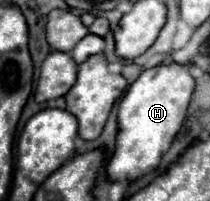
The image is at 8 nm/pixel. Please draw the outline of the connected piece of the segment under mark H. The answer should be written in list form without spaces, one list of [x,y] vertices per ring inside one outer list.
[[[158,65],[144,69],[142,75],[128,87],[118,103],[118,133],[116,149],[106,165],[106,177],[112,183],[132,183],[160,165],[162,155],[170,149],[180,125],[186,117],[186,107],[194,91],[190,65]]]

